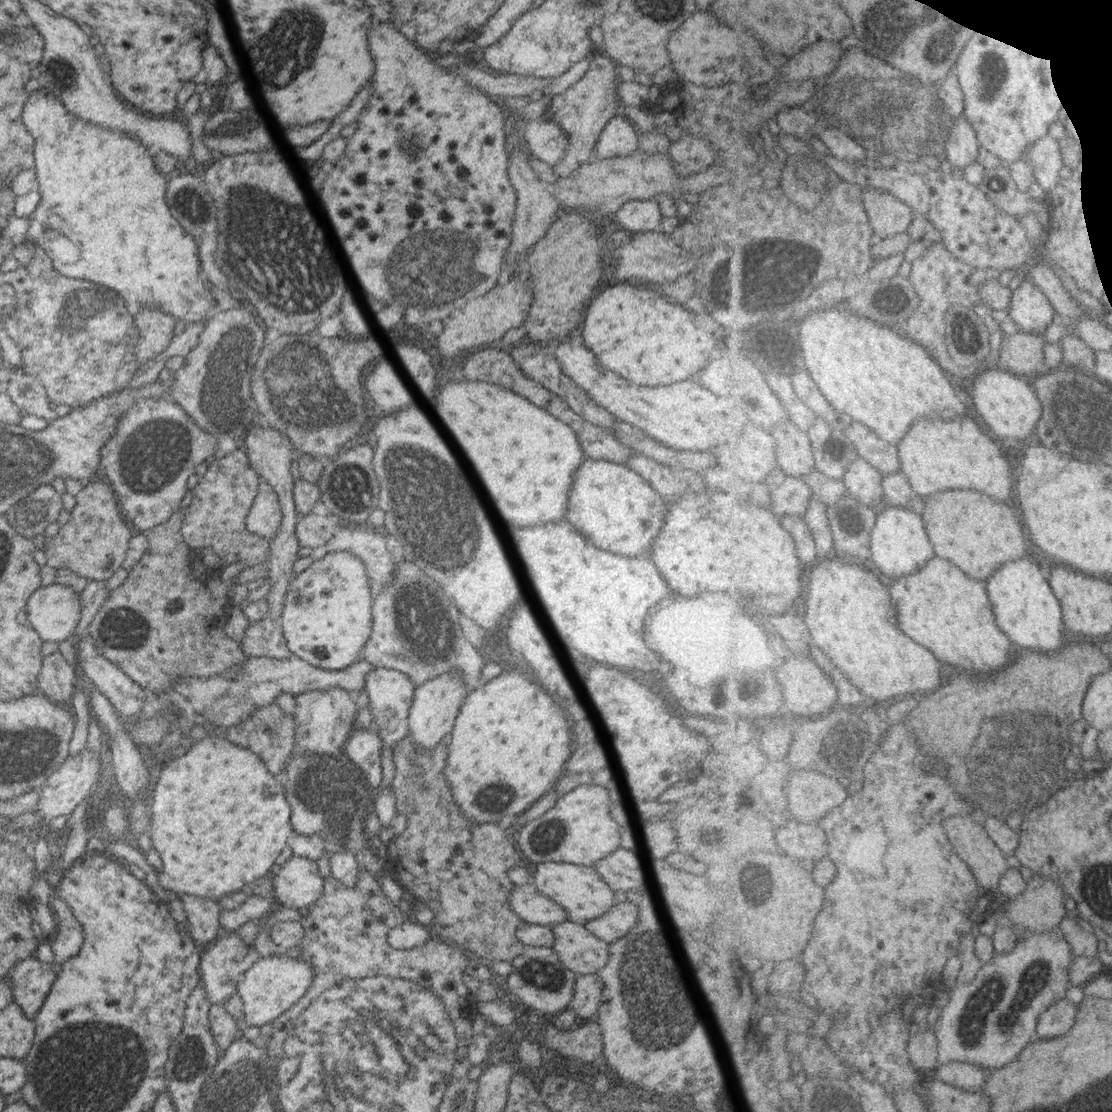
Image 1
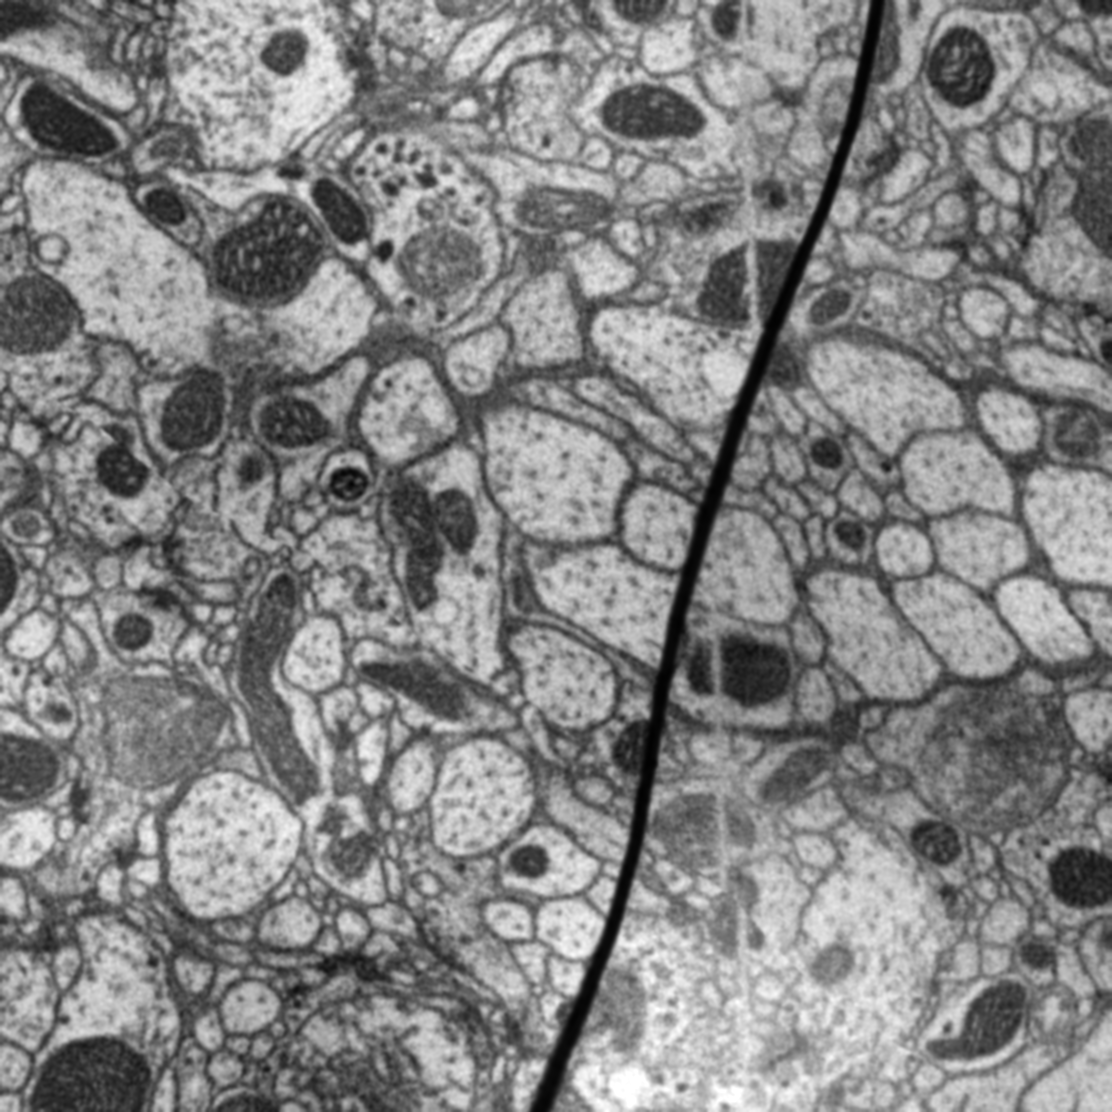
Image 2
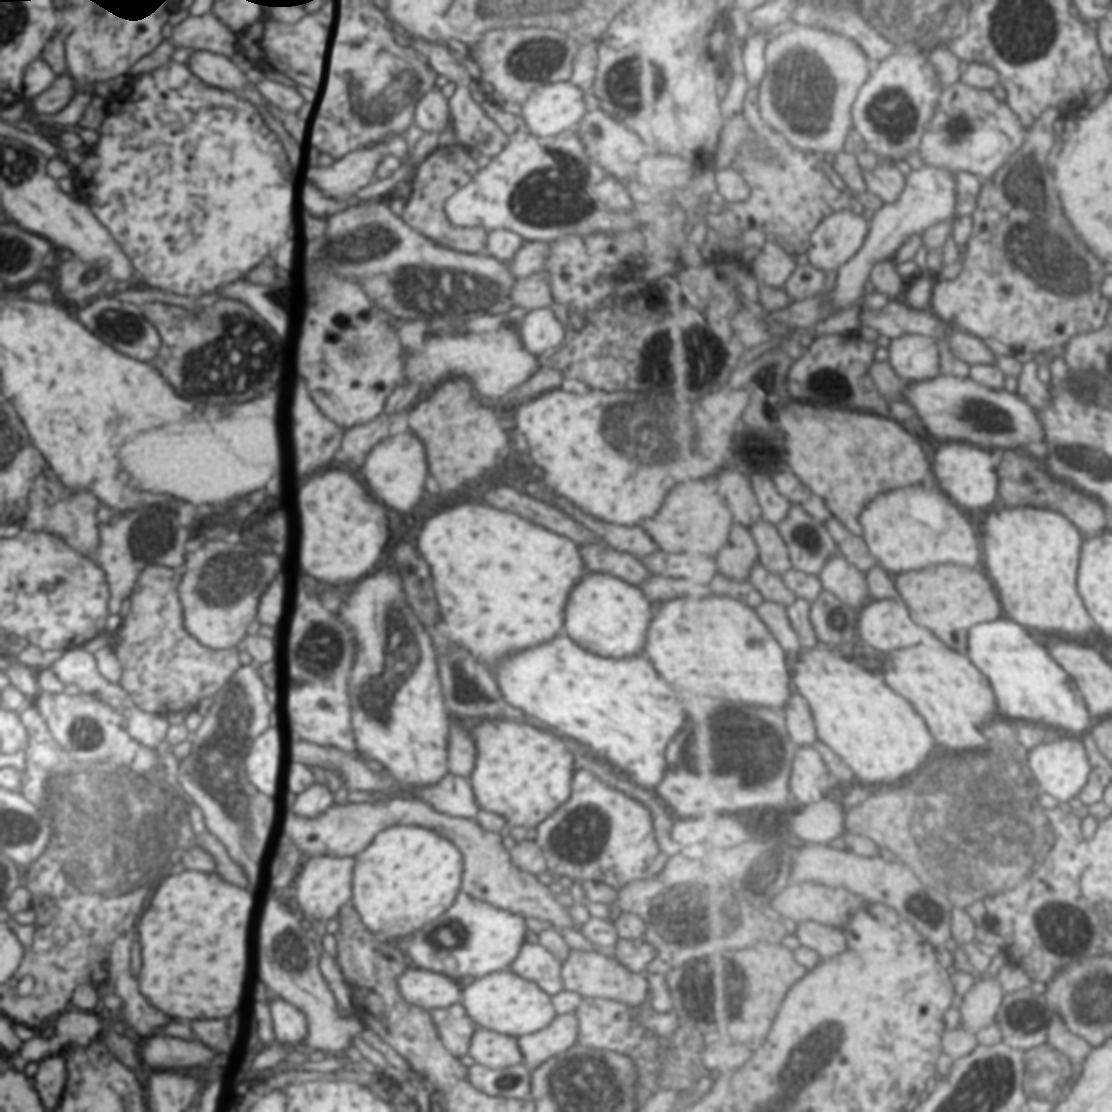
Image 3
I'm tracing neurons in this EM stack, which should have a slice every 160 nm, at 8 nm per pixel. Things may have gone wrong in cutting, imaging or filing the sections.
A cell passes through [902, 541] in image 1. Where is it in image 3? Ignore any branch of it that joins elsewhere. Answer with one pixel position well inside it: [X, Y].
[888, 625]

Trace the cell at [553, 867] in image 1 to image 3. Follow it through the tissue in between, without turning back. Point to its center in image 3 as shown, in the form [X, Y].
[500, 1002]

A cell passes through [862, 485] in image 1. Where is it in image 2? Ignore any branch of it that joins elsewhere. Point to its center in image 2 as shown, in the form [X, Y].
[858, 493]

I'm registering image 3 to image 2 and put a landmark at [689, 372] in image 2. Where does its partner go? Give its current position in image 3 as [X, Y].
[618, 446]

